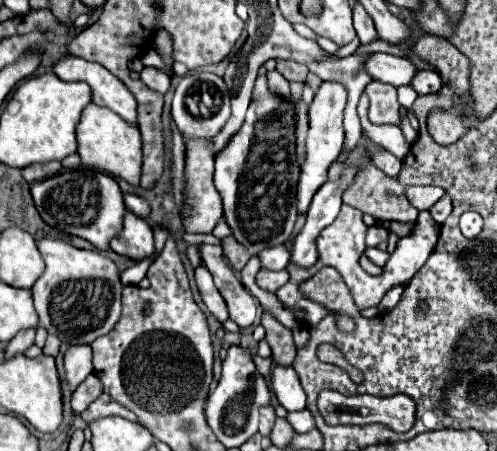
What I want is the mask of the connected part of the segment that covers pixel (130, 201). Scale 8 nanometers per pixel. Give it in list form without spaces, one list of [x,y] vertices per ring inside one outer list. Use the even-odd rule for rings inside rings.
[[[125,194],[123,198],[125,198],[125,206],[127,206],[129,212],[133,212],[133,214],[137,214],[141,218],[147,218],[149,216],[151,208],[149,208],[149,202],[145,198],[135,196],[135,194]]]

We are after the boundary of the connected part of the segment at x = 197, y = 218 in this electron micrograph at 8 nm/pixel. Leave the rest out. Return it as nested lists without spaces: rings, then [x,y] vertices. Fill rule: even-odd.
[[[187,140],[187,214],[185,214],[185,230],[197,234],[209,234],[215,224],[223,218],[221,196],[213,186],[213,152],[207,146],[207,140]]]

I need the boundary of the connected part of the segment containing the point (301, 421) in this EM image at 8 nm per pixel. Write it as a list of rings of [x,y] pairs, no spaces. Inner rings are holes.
[[[299,410],[299,412],[289,412],[287,414],[287,422],[293,426],[295,432],[309,432],[315,422],[313,422],[313,416],[309,410]]]

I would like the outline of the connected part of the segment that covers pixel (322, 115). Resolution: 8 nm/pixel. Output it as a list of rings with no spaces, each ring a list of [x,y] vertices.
[[[321,82],[315,92],[315,98],[309,106],[309,132],[307,132],[307,154],[301,164],[301,176],[297,182],[297,210],[305,214],[313,192],[327,182],[327,170],[335,162],[343,146],[343,110],[347,106],[347,92],[341,82]]]

